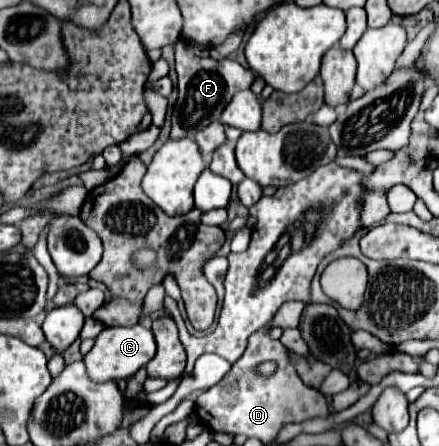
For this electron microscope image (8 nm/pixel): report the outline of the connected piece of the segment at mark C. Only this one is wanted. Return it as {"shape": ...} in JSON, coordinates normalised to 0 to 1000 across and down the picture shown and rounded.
{"shape":[[[312,724],[303,733],[239,733],[216,760],[212,783],[189,800],[189,814],[198,823],[203,850],[239,859],[239,854],[276,854],[303,845],[349,800],[353,800],[349,747]]]}

